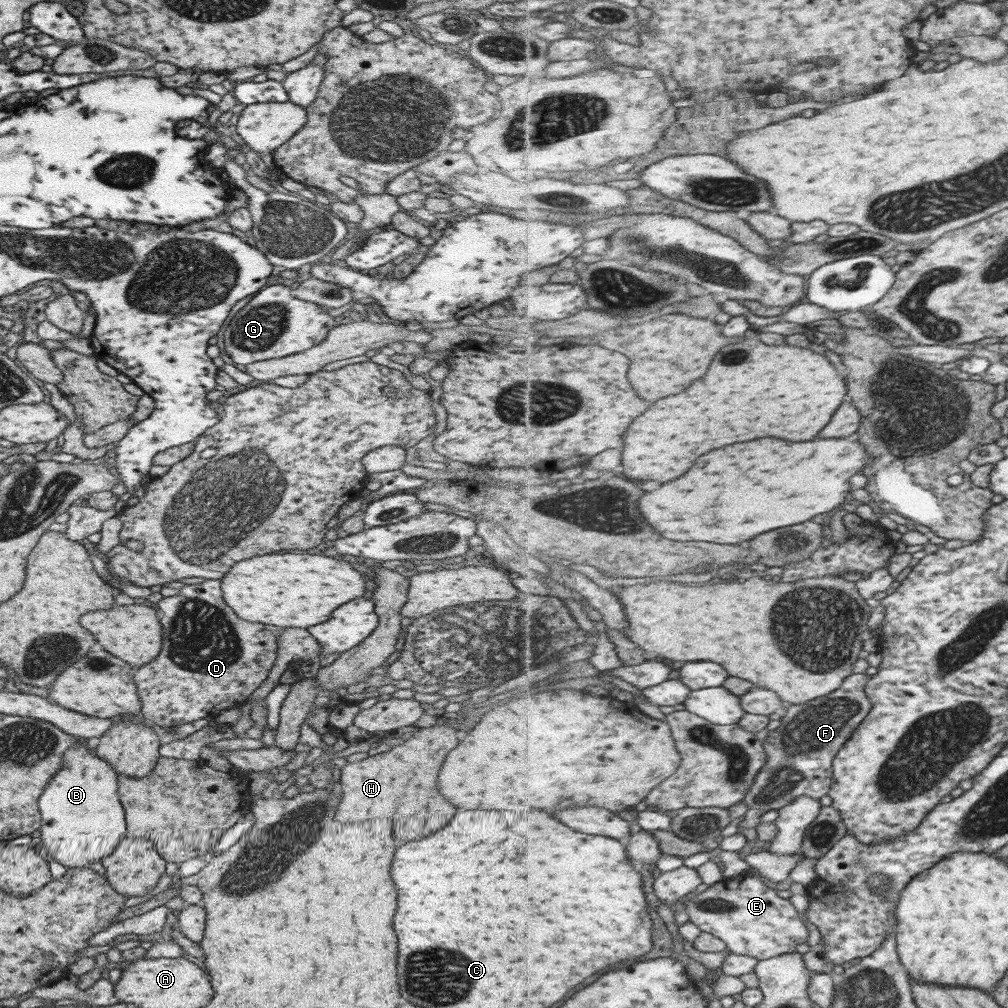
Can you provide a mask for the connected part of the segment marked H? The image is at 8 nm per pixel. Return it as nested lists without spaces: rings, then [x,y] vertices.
[[[447,719],[438,720],[430,728],[416,729],[412,737],[386,752],[343,764],[339,780],[342,791],[341,802],[337,804],[333,820],[337,822],[371,822],[371,818],[379,818],[379,822],[389,820],[391,834],[395,834],[397,846],[401,846],[405,840],[409,842],[427,836],[445,826],[451,820],[455,806],[451,806],[441,798],[441,794],[437,794],[435,778],[445,754],[455,748],[453,740],[449,740],[453,738],[453,730],[457,730],[453,722],[449,724]]]

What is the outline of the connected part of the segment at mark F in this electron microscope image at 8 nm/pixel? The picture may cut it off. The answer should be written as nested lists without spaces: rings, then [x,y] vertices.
[[[853,674],[839,690],[831,694],[807,704],[788,706],[780,726],[772,730],[765,740],[770,760],[759,772],[755,785],[744,799],[749,810],[739,824],[741,830],[753,827],[757,830],[763,814],[769,810],[778,811],[795,798],[823,798],[830,794],[835,785],[835,757],[873,709],[873,703],[866,693],[870,678],[869,674]]]

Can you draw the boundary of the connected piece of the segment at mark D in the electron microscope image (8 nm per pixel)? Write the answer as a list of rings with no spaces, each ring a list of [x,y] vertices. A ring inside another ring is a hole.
[[[220,579],[184,584],[177,594],[162,597],[154,607],[162,630],[162,648],[153,660],[133,669],[132,680],[141,702],[140,715],[159,727],[175,727],[213,714],[225,702],[240,706],[266,678],[276,658],[276,633],[265,630],[264,624],[239,620],[224,603]]]

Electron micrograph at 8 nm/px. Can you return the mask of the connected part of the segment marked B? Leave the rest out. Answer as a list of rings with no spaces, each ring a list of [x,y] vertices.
[[[79,738],[78,742],[80,742],[78,745],[65,750],[60,769],[43,787],[37,799],[40,818],[39,838],[51,859],[66,869],[85,868],[89,862],[99,862],[105,855],[111,854],[115,845],[124,837],[126,829],[117,794],[117,775],[114,768],[111,763],[90,751],[92,741]]]

